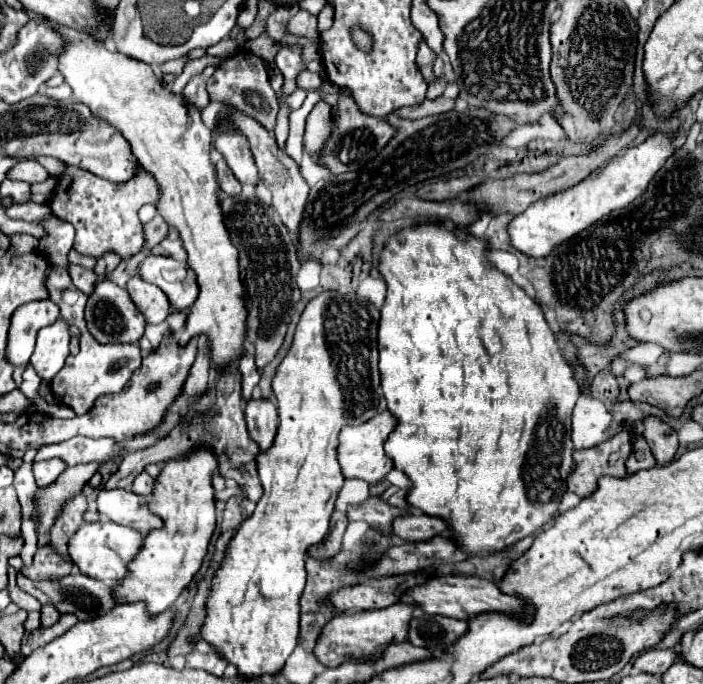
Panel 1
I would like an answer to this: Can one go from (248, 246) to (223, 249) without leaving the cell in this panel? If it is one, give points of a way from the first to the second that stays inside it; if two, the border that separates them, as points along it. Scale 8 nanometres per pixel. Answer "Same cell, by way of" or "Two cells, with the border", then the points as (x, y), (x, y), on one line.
Two cells, with the border (222, 207), (224, 221), (227, 230), (230, 232), (232, 243), (234, 243), (239, 251), (240, 273), (245, 287), (245, 296), (247, 297), (247, 327)

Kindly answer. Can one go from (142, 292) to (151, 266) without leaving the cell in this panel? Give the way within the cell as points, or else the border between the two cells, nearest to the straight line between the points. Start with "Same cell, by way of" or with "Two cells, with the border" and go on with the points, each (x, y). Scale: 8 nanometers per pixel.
Two cells, with the border (137, 274), (140, 274), (142, 279), (145, 279), (148, 283), (159, 287), (166, 294), (171, 306)

